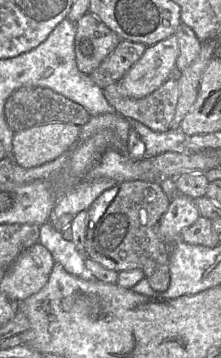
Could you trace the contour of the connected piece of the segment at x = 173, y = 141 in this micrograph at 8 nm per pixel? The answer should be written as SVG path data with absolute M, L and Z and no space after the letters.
M131 122L131 129L135 130L145 144L146 158L156 157L166 152L176 152L181 150L181 145L188 137L181 129L169 129L165 132L155 132L145 125Z

